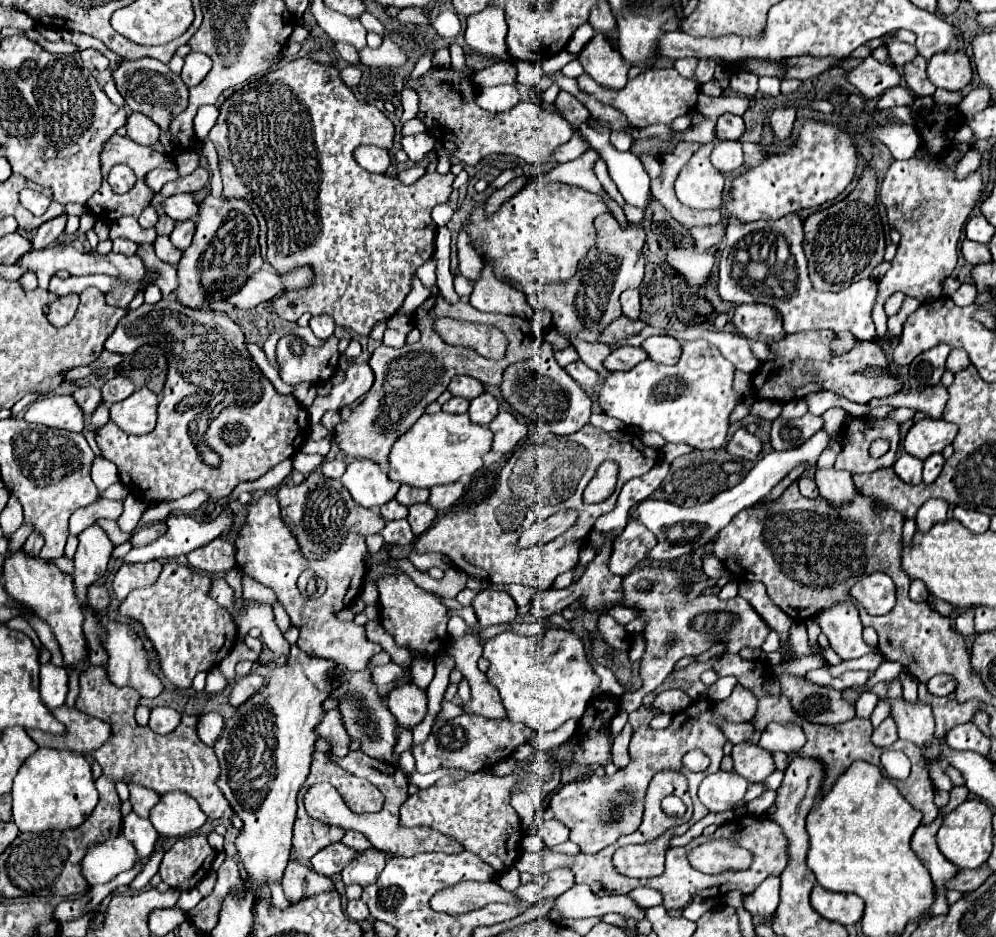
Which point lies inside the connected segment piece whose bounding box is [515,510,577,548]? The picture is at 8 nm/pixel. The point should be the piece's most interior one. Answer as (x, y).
(555, 525)

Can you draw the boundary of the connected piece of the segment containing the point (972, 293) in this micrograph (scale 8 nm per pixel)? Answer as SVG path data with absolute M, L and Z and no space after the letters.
M972 282L963 283L950 299L960 307L968 306L974 303L977 296L977 289Z

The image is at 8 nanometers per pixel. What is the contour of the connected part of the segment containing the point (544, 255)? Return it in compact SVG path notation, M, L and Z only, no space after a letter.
M535 180L519 194L503 202L499 212L493 214L491 218L485 218L485 204L477 206L469 216L469 238L471 240L481 238L479 254L485 260L493 258L493 272L497 278L509 278L513 282L523 282L523 284L533 280L565 282L573 278L573 272L577 272L577 262L581 260L581 256L585 256L585 252L593 248L595 244L593 220L603 212L609 212L609 208L597 194L591 194L579 186L560 182L540 184Z

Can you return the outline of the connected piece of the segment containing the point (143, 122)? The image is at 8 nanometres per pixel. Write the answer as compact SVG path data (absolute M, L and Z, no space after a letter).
M131 112L125 128L127 128L127 136L133 142L137 142L137 144L153 146L159 140L159 128L157 128L157 124L149 122L149 118L143 116L141 112Z

